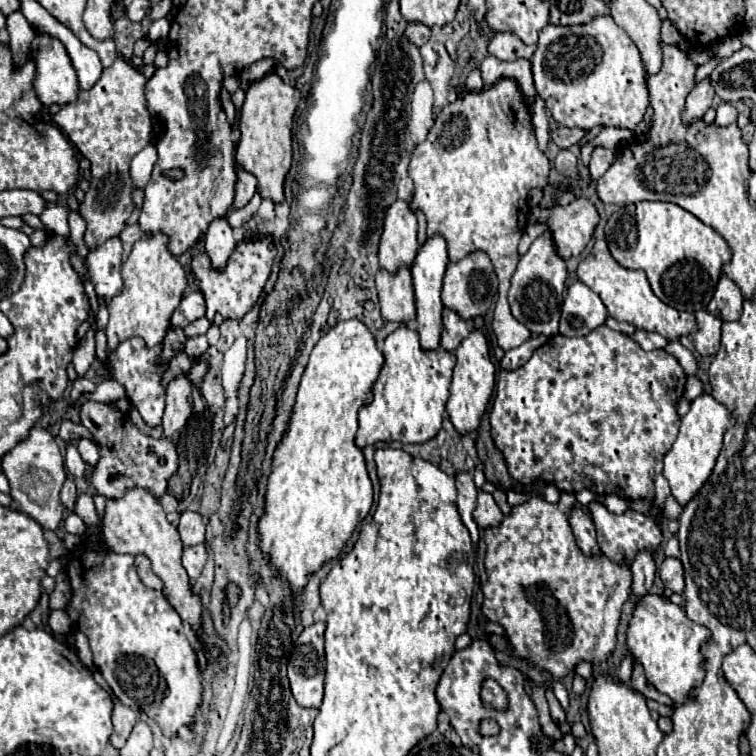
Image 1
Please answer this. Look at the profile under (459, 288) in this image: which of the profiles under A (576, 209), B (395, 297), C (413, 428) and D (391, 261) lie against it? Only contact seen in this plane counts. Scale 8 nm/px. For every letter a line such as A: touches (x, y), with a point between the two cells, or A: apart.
A: apart
B: apart
C: apart
D: apart

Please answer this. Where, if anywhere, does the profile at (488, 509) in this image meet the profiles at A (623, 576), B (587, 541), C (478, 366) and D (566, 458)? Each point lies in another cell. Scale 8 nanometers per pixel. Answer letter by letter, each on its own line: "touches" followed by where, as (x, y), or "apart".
A: touches (495, 526)
B: apart
C: apart
D: apart

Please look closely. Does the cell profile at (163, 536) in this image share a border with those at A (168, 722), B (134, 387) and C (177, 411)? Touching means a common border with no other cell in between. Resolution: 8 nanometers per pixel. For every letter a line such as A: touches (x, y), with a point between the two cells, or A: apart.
A: touches (172, 606)
B: apart
C: apart

